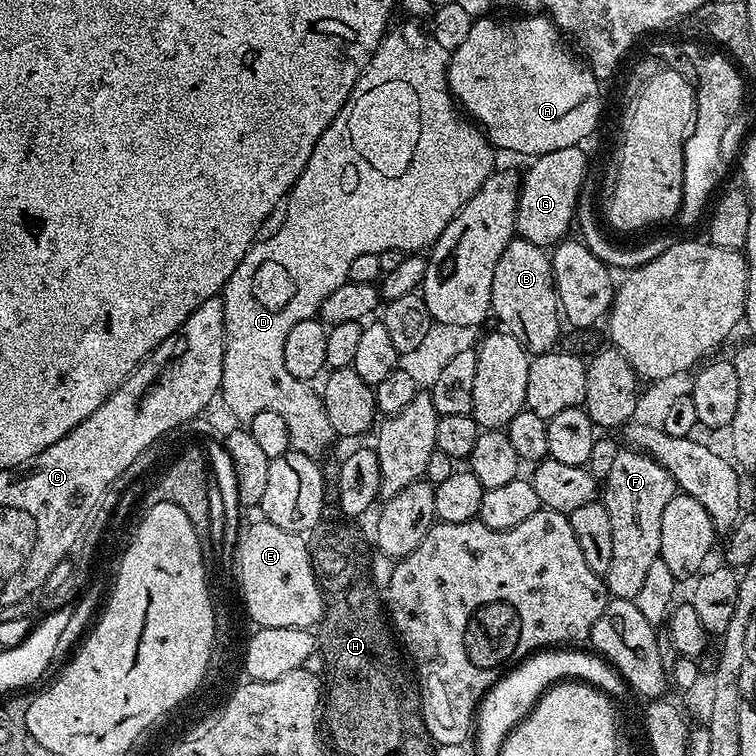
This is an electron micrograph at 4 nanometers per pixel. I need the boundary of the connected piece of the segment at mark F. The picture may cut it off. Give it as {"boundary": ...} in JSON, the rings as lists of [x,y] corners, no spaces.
{"boundary":[[[621,450],[618,458],[614,458],[614,466],[610,466],[610,474],[602,478],[602,502],[610,513],[610,527],[613,534],[610,570],[604,575],[604,584],[608,595],[613,600],[635,600],[638,590],[646,583],[646,573],[650,565],[660,558],[662,546],[662,510],[666,510],[666,502],[675,496],[678,489],[675,480],[657,460],[647,452]]]}

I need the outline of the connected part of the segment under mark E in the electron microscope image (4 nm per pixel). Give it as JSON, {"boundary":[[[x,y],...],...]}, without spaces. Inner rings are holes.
{"boundary":[[[257,519],[257,524],[249,523],[248,535],[244,536],[240,547],[241,577],[244,579],[245,596],[251,611],[247,619],[253,625],[264,621],[264,628],[306,628],[315,629],[324,618],[324,594],[316,582],[312,569],[312,559],[308,553],[308,540],[299,532],[282,530],[266,519]]]}

